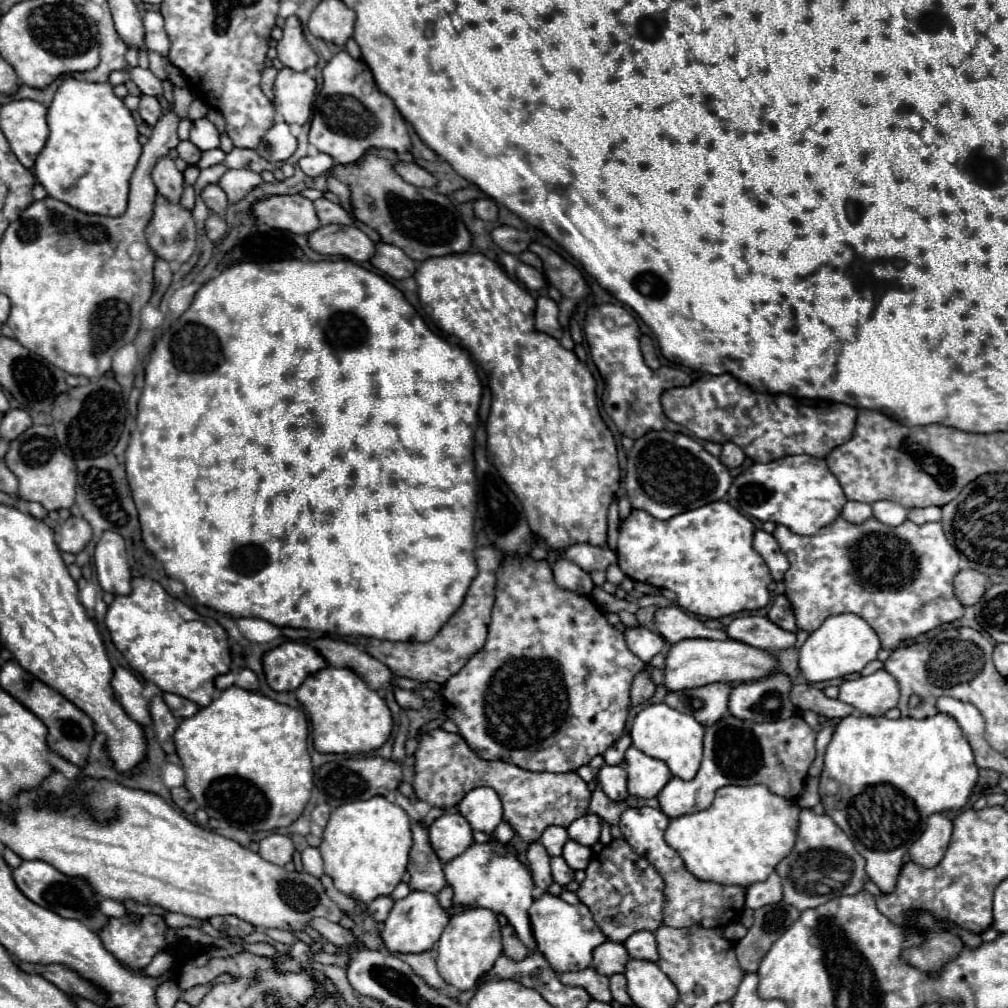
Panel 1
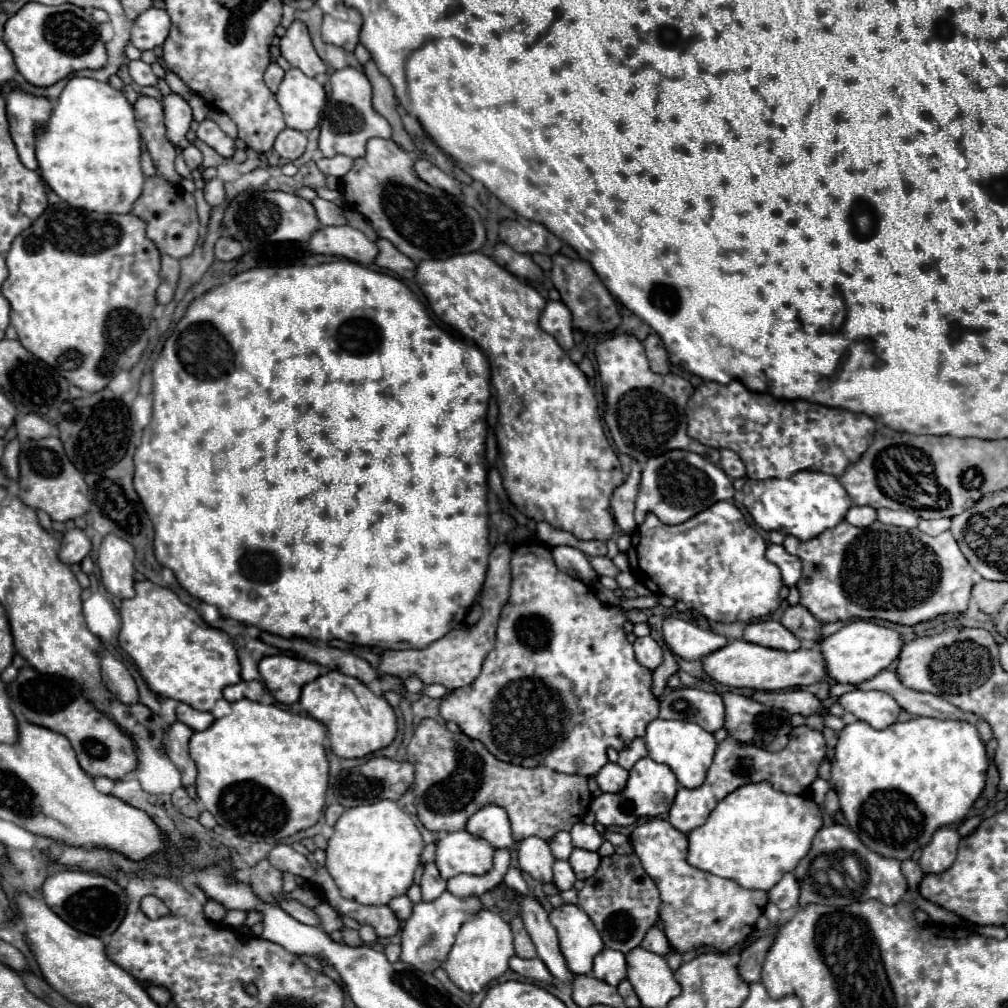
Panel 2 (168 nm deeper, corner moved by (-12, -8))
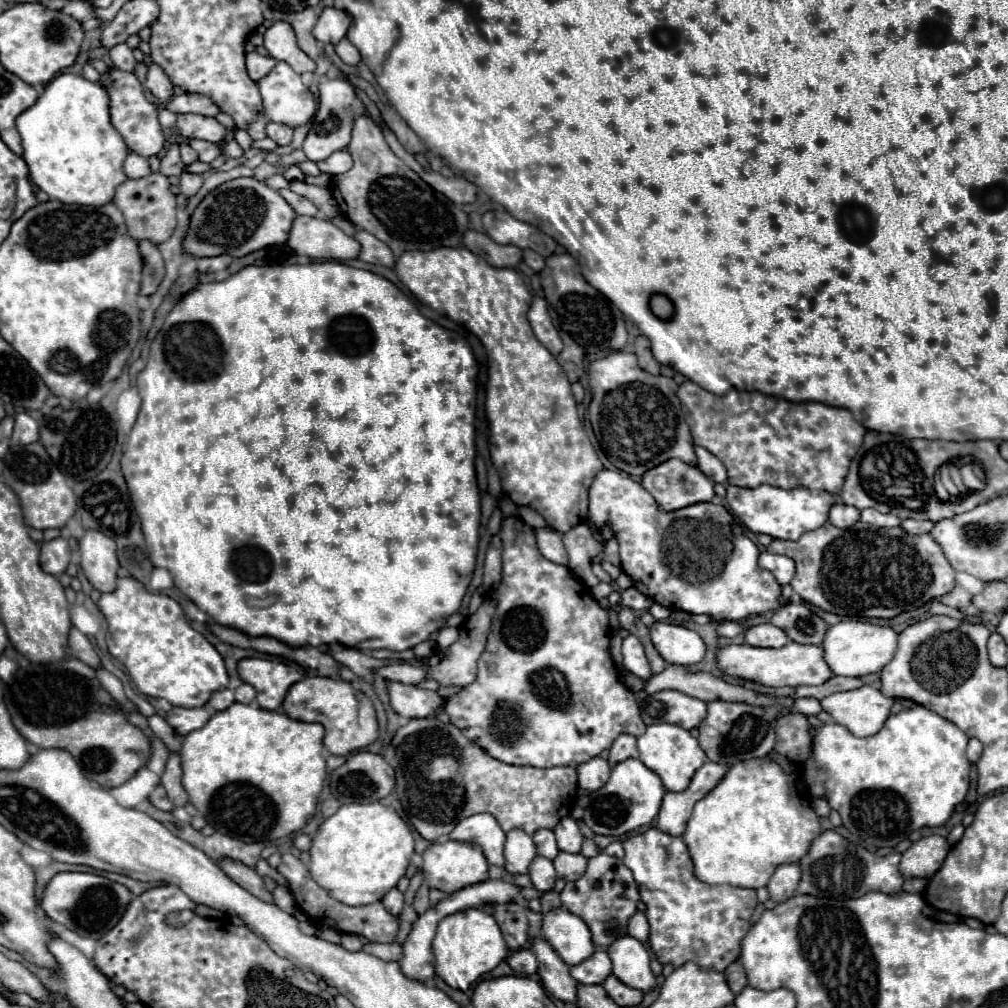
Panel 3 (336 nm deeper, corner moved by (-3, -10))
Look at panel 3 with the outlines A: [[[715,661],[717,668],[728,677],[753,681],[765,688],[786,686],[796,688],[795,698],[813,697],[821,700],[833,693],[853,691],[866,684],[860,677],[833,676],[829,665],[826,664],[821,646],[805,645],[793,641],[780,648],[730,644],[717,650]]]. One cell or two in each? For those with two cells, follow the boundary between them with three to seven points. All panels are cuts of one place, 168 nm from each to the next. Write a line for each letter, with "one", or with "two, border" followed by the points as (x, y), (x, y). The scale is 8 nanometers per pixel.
A: two, border (832, 676), (820, 684), (799, 685), (795, 687)

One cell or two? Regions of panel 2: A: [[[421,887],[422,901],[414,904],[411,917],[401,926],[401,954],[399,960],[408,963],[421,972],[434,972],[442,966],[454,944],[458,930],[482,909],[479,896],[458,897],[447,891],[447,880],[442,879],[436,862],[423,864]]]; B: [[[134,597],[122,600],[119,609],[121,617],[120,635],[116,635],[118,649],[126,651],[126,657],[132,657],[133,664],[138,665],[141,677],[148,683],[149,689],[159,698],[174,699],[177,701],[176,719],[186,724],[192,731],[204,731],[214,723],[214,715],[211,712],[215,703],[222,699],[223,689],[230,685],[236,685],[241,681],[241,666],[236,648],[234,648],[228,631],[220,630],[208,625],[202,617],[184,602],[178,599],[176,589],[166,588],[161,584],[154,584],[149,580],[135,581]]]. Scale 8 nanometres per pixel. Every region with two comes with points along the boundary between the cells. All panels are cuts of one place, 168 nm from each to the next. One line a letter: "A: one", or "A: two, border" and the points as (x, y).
A: two, border (446, 890), (434, 900), (422, 901)
B: two, border (178, 702), (185, 702), (202, 711)

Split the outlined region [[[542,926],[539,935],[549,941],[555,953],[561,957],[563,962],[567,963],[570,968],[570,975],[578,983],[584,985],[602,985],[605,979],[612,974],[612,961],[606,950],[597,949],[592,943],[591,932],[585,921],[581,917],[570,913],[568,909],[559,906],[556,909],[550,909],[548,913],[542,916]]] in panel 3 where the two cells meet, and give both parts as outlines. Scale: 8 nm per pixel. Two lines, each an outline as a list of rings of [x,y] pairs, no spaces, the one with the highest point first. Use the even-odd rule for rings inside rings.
[[[565,907],[550,909],[542,917],[539,935],[549,941],[555,953],[569,968],[585,961],[597,950],[585,921]]]
[[[597,949],[585,961],[570,968],[570,975],[578,983],[584,985],[602,985],[612,974],[612,961],[606,950]]]

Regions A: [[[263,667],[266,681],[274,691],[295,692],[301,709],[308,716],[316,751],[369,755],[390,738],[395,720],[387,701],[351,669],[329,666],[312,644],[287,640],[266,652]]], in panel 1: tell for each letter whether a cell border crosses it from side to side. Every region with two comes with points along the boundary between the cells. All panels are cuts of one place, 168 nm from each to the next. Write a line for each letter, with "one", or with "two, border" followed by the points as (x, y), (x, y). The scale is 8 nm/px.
A: two, border (328, 666), (311, 673), (295, 691)

